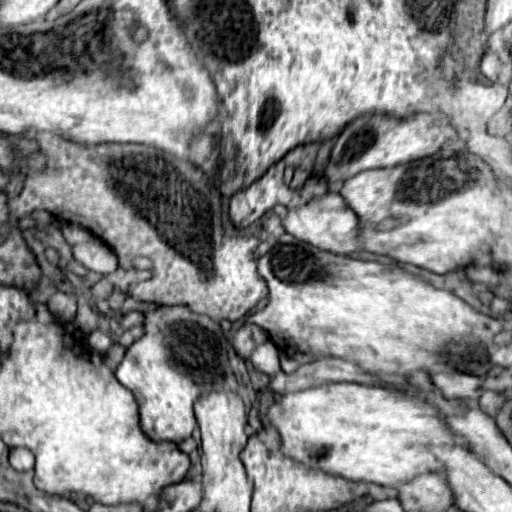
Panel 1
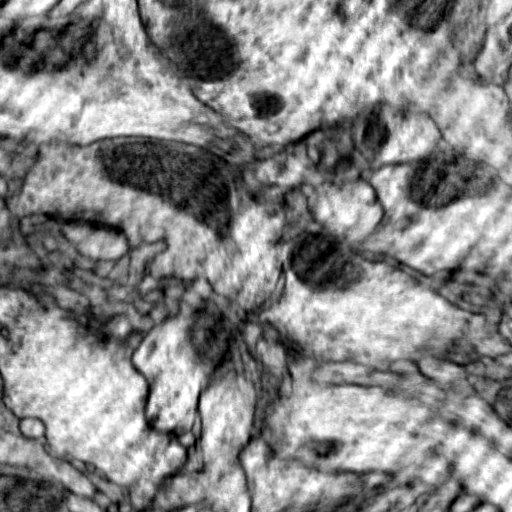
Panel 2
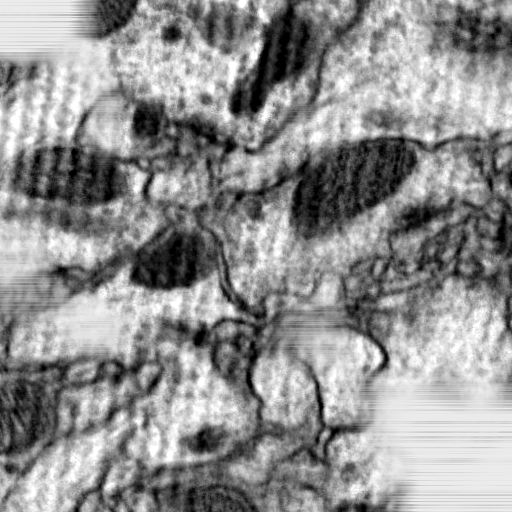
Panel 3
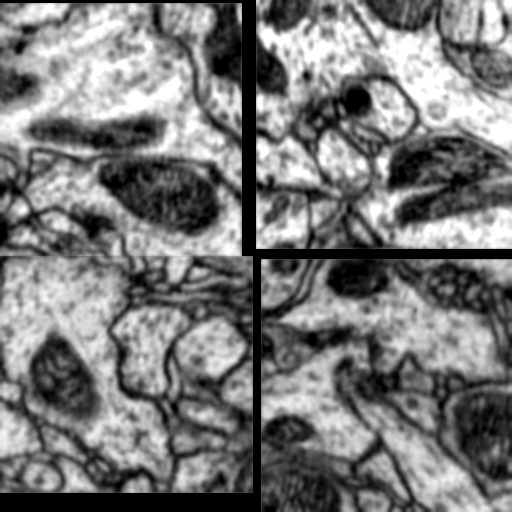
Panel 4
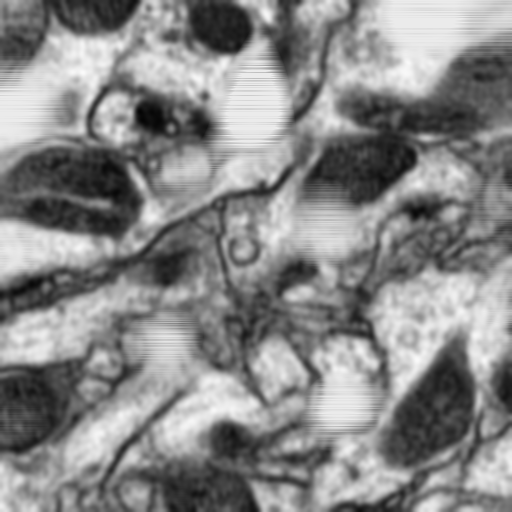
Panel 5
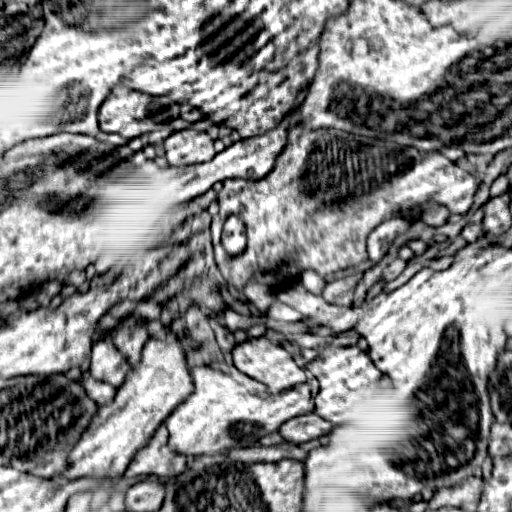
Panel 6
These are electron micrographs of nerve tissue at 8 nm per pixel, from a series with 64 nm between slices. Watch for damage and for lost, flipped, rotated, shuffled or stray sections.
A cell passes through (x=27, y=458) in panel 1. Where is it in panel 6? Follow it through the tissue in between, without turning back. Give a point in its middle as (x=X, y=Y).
(x=504, y=439)

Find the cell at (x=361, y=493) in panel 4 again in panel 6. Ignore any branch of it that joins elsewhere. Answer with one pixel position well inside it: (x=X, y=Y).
(x=144, y=497)

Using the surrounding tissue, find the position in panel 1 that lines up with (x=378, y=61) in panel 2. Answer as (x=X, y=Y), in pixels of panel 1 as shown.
(x=383, y=66)

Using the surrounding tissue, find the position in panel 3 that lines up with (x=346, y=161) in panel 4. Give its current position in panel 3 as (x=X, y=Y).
(x=178, y=177)

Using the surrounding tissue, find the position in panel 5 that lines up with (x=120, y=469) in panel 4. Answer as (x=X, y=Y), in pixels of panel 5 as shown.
(x=374, y=504)

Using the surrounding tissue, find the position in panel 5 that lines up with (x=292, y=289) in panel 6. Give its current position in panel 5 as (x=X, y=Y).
(x=302, y=272)

